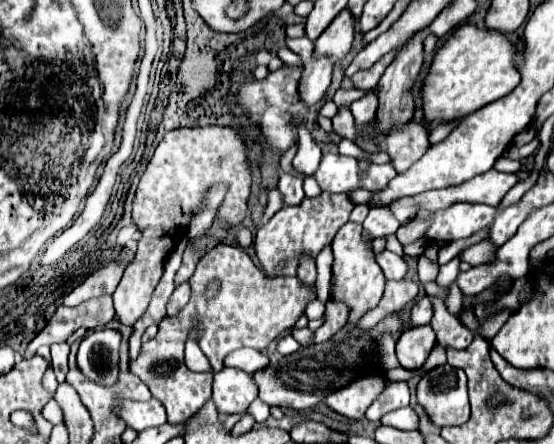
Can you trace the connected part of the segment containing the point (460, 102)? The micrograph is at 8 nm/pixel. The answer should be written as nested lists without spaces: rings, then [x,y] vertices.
[[[476,25],[458,27],[434,53],[430,71],[422,81],[422,111],[426,121],[462,119],[484,105],[508,95],[518,83],[520,73],[512,63],[512,43],[506,35]]]

